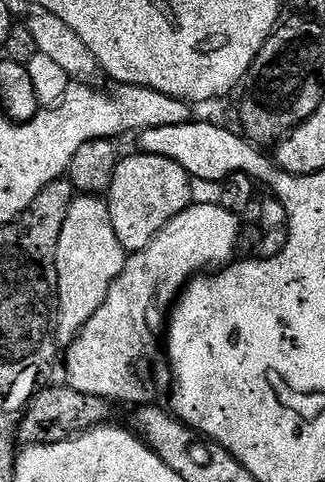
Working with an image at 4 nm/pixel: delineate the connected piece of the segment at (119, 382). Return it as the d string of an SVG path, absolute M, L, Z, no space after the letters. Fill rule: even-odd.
M191 203L154 236L154 241L148 243L148 247L144 247L139 253L129 254L124 271L116 279L116 283L112 283L100 311L96 311L96 315L88 319L82 332L65 350L64 361L66 357L66 373L70 376L70 388L84 395L104 397L111 403L127 401L128 404L134 405L133 407L157 402L158 360L161 357L163 360L164 357L164 330L168 325L168 314L195 275L206 270L217 270L235 256L239 228L239 214L226 210L222 204Z

